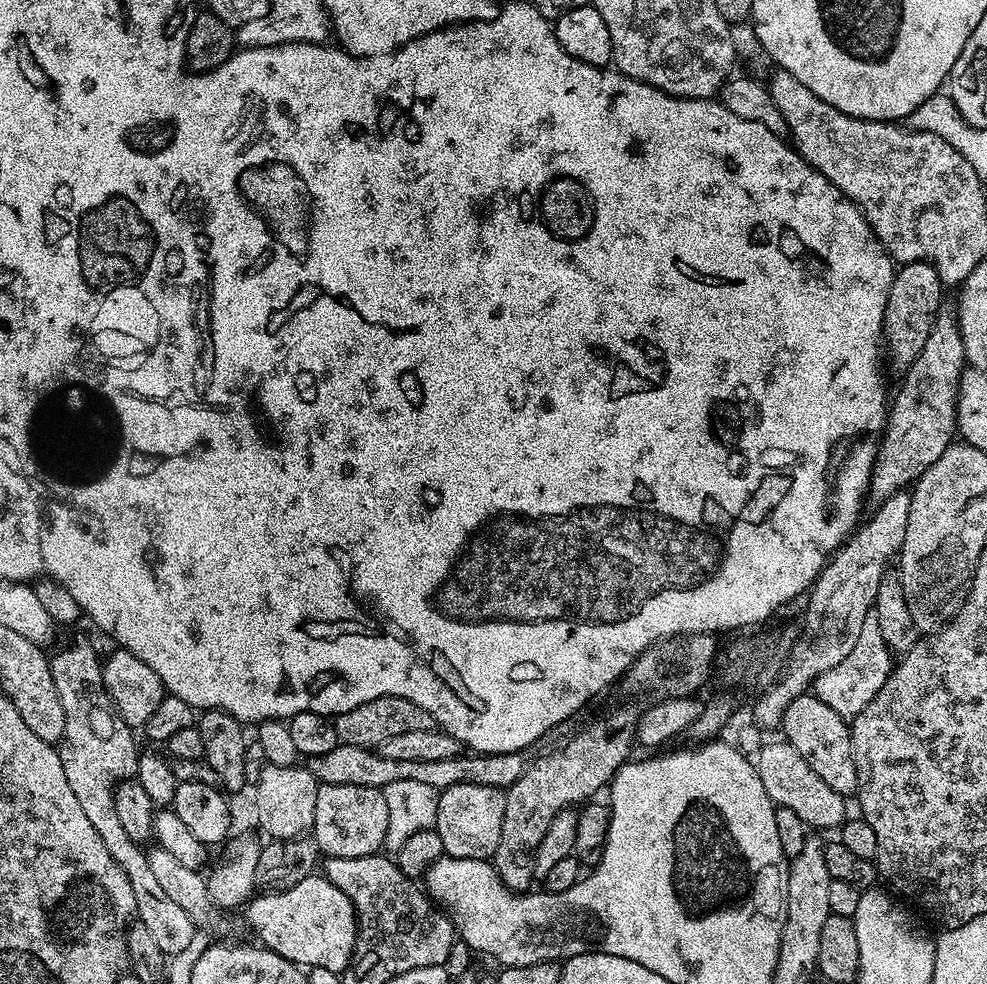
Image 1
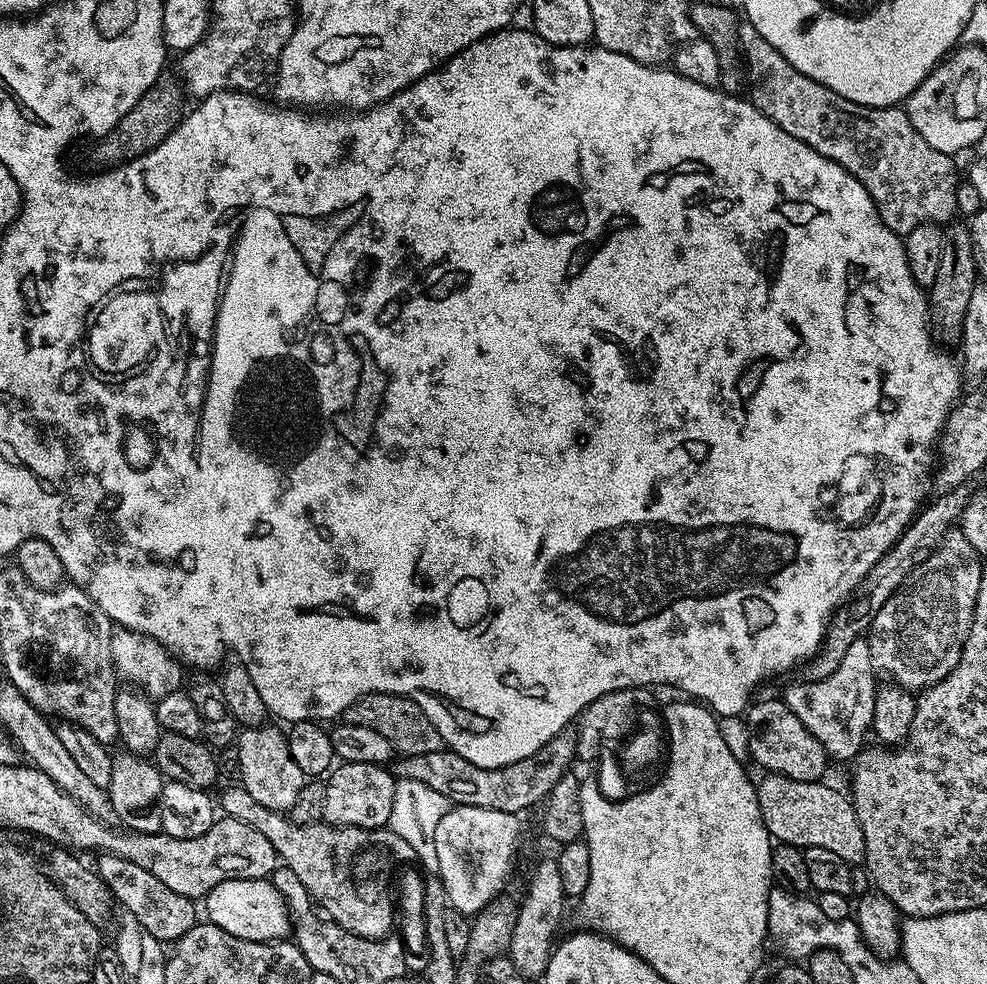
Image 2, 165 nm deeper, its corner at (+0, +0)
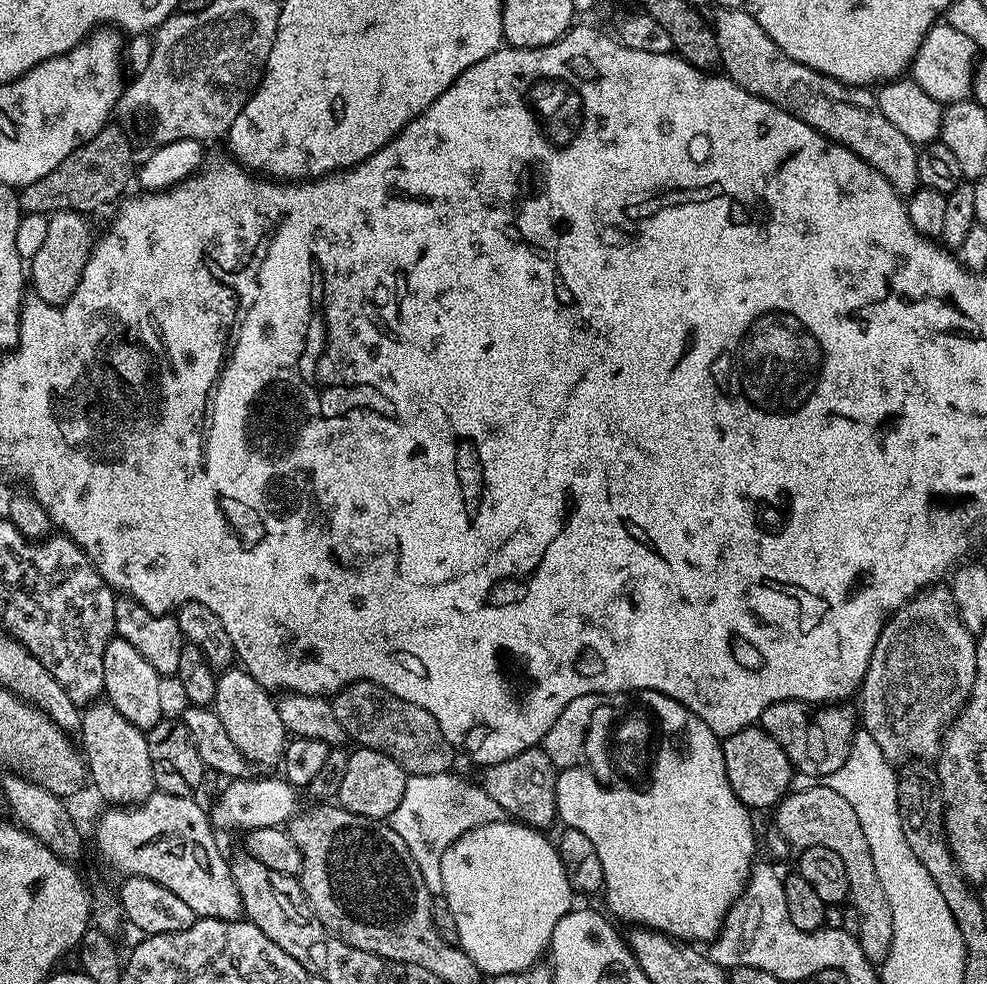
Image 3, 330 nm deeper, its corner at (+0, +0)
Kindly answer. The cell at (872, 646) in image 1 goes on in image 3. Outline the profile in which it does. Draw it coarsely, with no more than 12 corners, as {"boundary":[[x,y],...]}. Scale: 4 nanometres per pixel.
{"boundary":[[774,702],[758,724],[808,778],[846,762],[858,731],[848,706]]}

